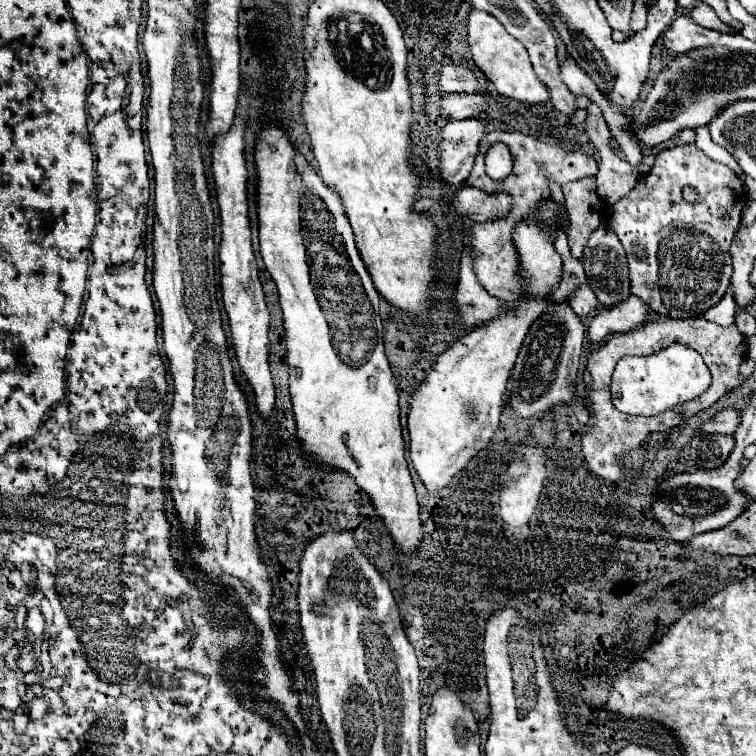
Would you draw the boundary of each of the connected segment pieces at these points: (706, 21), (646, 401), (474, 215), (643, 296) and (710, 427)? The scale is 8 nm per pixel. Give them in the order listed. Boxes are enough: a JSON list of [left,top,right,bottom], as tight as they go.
[[688,2,734,32],[612,344,710,416],[450,186,510,222],[608,144,746,320],[698,408,740,434]]

